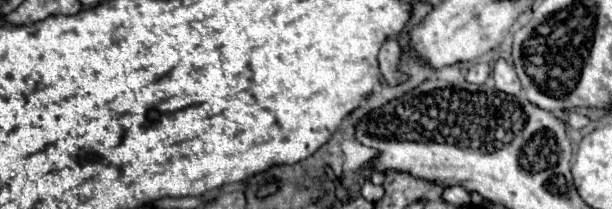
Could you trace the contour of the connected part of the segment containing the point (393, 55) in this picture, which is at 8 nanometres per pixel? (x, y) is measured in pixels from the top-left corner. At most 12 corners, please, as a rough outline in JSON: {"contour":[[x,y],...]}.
{"contour":[[394,36],[386,38],[378,54],[380,70],[388,84],[398,84],[400,48]]}

